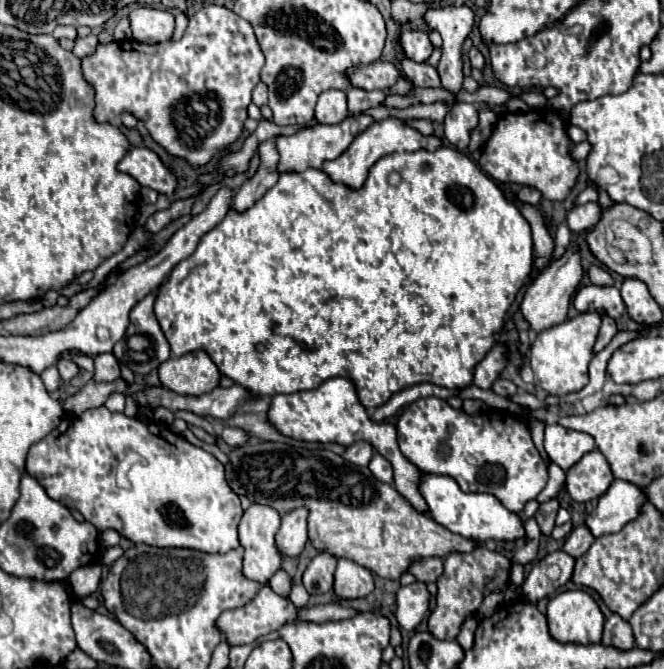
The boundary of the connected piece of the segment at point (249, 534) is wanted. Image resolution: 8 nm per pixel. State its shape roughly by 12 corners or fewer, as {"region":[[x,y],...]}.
{"region":[[250,505],[238,527],[242,575],[266,585],[280,569],[280,515]]}

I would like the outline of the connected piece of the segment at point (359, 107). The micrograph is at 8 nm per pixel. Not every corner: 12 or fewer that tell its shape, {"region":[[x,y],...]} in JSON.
{"region":[[348,89],[350,113],[380,107],[384,91]]}

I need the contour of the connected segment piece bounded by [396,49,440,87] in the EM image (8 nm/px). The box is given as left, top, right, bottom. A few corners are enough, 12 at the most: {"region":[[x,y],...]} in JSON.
{"region":[[402,49],[396,53],[404,75],[414,87],[440,87],[438,71],[414,63]]}

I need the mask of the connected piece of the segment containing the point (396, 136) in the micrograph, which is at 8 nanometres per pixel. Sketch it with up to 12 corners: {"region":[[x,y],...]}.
{"region":[[400,119],[362,131],[322,171],[348,189],[360,189],[370,167],[398,151],[436,151]]}

